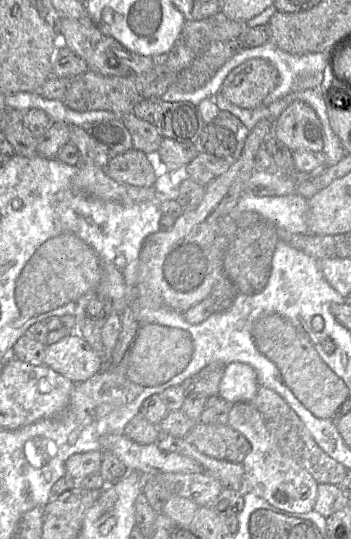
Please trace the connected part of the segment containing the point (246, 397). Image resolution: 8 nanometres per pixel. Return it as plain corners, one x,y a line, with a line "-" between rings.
233,362
225,368
218,396
231,404
250,402
258,388
256,371
248,364

